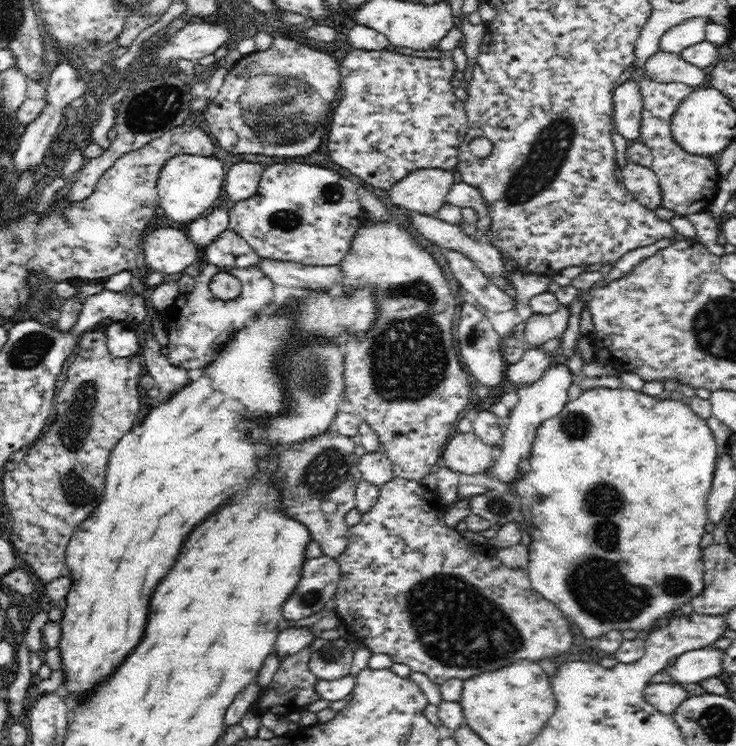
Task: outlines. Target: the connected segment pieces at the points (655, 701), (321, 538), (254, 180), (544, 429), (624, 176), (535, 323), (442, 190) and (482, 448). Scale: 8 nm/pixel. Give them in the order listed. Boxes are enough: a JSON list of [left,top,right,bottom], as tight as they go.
[[643,683,688,716],[276,430,363,558],[223,162,265,204],[515,385,718,640],[620,162,661,210],[524,305,569,346],[390,168,454,216],[441,432,497,474]]

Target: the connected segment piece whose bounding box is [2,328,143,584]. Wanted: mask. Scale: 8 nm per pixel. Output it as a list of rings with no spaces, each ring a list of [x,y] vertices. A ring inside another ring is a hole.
[[[104,329],[85,330],[77,346],[77,358],[66,370],[66,384],[54,396],[54,419],[48,422],[46,434],[25,450],[16,469],[6,471],[2,478],[2,490],[6,508],[12,514],[12,528],[8,540],[22,560],[32,566],[41,582],[48,584],[54,578],[70,576],[65,561],[65,550],[72,532],[98,507],[104,490],[108,456],[116,442],[134,429],[140,414],[138,381],[142,378],[142,358],[139,356],[116,358],[107,348]]]

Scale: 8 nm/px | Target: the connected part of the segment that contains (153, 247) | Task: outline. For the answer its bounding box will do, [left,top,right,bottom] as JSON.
[142,223,198,274]

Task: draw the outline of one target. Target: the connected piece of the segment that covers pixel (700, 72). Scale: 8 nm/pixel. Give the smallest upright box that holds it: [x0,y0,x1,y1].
[643,51,708,88]

